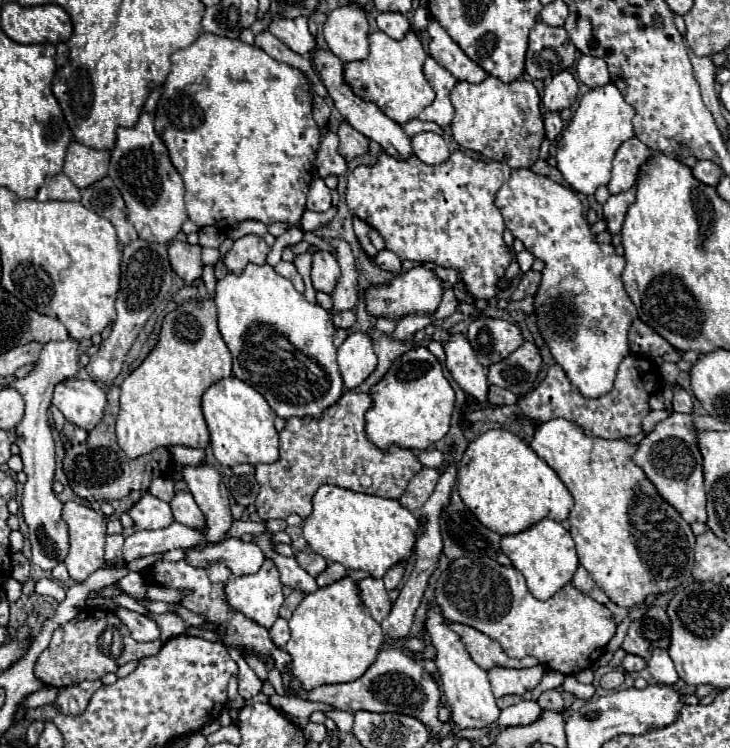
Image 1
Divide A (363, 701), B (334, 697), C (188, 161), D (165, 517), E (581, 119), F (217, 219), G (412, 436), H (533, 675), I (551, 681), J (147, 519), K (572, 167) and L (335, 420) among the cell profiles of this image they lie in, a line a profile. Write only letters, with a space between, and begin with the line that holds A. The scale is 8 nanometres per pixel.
A B
C F
D J
E K
G
H
I
L

